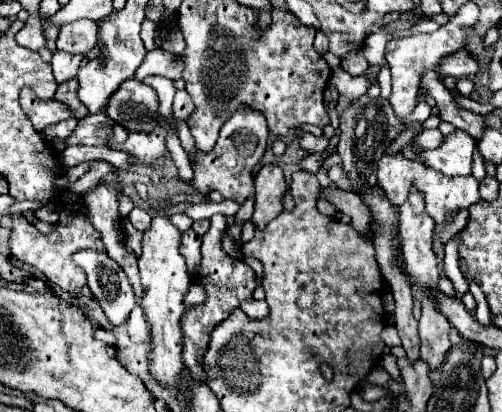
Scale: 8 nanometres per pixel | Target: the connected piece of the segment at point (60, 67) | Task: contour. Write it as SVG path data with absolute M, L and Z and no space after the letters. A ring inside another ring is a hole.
M58 51L54 53L50 65L52 65L52 73L54 73L54 79L56 83L64 83L64 81L70 81L76 77L78 73L78 67L82 63L84 55L72 55L72 53L64 53L64 51Z

